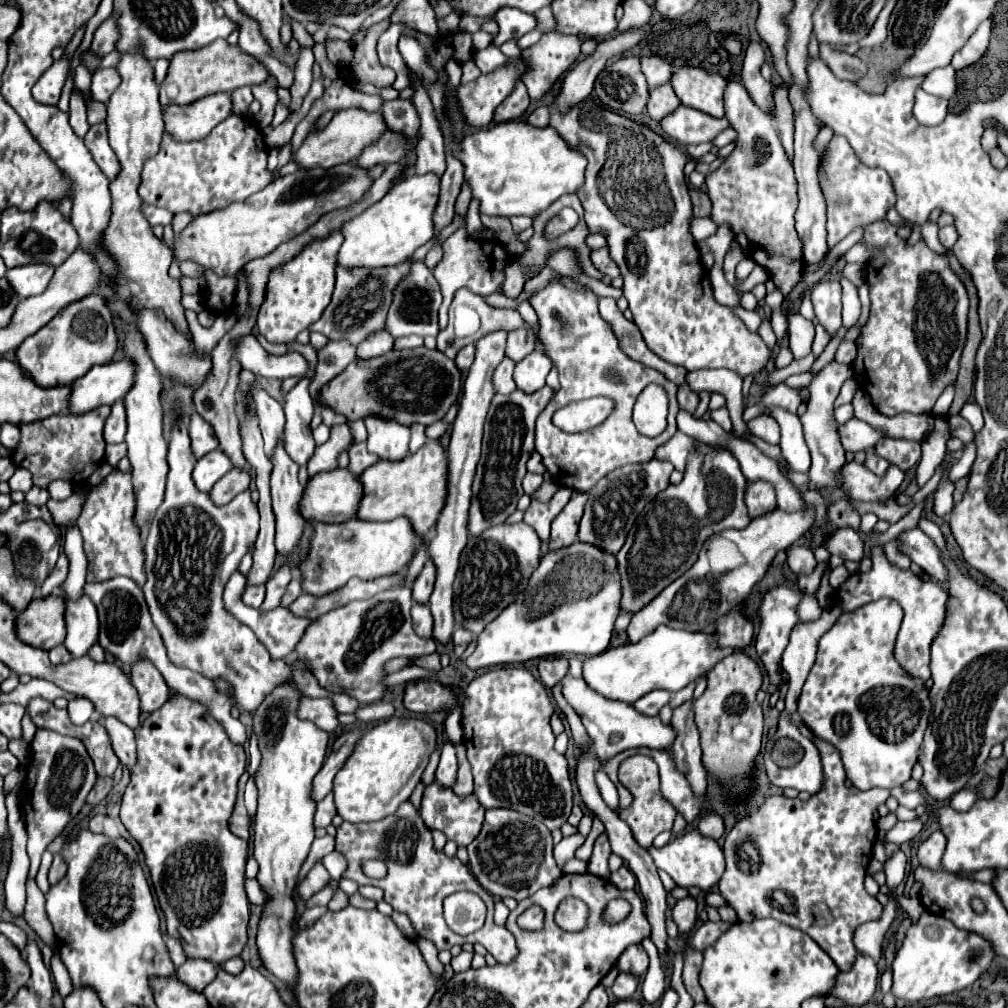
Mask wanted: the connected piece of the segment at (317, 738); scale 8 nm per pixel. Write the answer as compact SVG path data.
M282 685L252 715L252 727L258 733L262 751L260 775L256 779L258 811L254 817L254 859L260 867L256 881L268 895L258 923L256 945L264 969L280 979L290 991L298 979L292 951L292 939L296 935L294 887L298 885L298 873L314 841L316 801L312 799L312 781L324 763L328 745L326 731L318 729L310 721L300 721L296 717L298 695L300 691L294 685Z

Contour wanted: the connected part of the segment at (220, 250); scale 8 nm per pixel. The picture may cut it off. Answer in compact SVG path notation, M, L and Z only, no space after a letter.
M344 163L330 169L300 169L294 175L278 177L260 193L248 197L248 201L232 203L230 207L216 209L212 213L196 217L176 239L178 261L192 259L204 269L216 271L216 275L236 275L248 261L272 253L280 243L294 239L312 227L324 213L344 209L360 201L374 179L368 169Z

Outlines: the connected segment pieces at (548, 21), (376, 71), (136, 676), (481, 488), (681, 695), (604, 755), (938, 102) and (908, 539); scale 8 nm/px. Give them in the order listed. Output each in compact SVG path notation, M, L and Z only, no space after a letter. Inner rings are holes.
M540 9L540 13L534 13L538 19L538 31L540 33L548 33L554 29L554 21L552 21L552 11L548 9Z
M388 19L378 25L372 25L366 39L354 47L354 65L350 65L350 73L352 73L354 81L374 83L378 87L392 85L392 81L394 81L392 69L384 69L376 57L376 41L378 41L380 33L384 33L388 29L388 25L390 25Z
M140 657L136 663L132 663L130 679L138 689L142 711L152 713L168 701L168 685L164 677L160 677L160 671L152 665L152 661L146 661L146 657Z
M548 385L530 395L520 389L516 389L508 397L494 395L484 425L482 455L476 465L472 483L472 503L468 511L470 537L478 537L484 529L504 523L516 511L516 503L524 495L522 479L526 475L526 461L534 451L534 423L552 397L554 389L550 389Z
M694 681L694 683L690 683L690 685L687 685L684 689L678 691L675 694L675 696L670 702L672 709L674 709L674 707L678 707L678 705L682 705L682 703L693 698L693 692L694 692L696 683L697 683L696 681Z
M566 675L560 683L564 687L562 693L564 693L566 701L576 709L576 713L580 715L580 719L588 731L588 737L594 741L592 747L594 747L594 753L598 757L600 767L604 767L608 763L608 759L616 757L624 749L638 749L638 747L666 749L678 737L678 731L672 727L672 723L668 723L668 725L662 723L658 715L654 715L654 717L642 715L640 711L636 711L628 703L610 701L610 699L598 695L594 689L590 689L584 679L574 679L574 677Z
M924 89L916 91L916 105L914 105L914 117L922 125L940 125L948 113L948 101L928 95Z
M906 529L896 537L898 549L910 557L912 563L924 569L930 577L938 581L948 581L948 571L940 561L940 551L936 549L934 541L924 535L920 529Z

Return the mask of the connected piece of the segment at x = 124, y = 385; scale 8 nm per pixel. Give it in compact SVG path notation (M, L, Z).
M128 359L92 367L80 381L72 383L70 413L86 413L100 405L114 405L116 401L122 401L128 395L128 391L134 387L134 377L136 377L136 363Z

